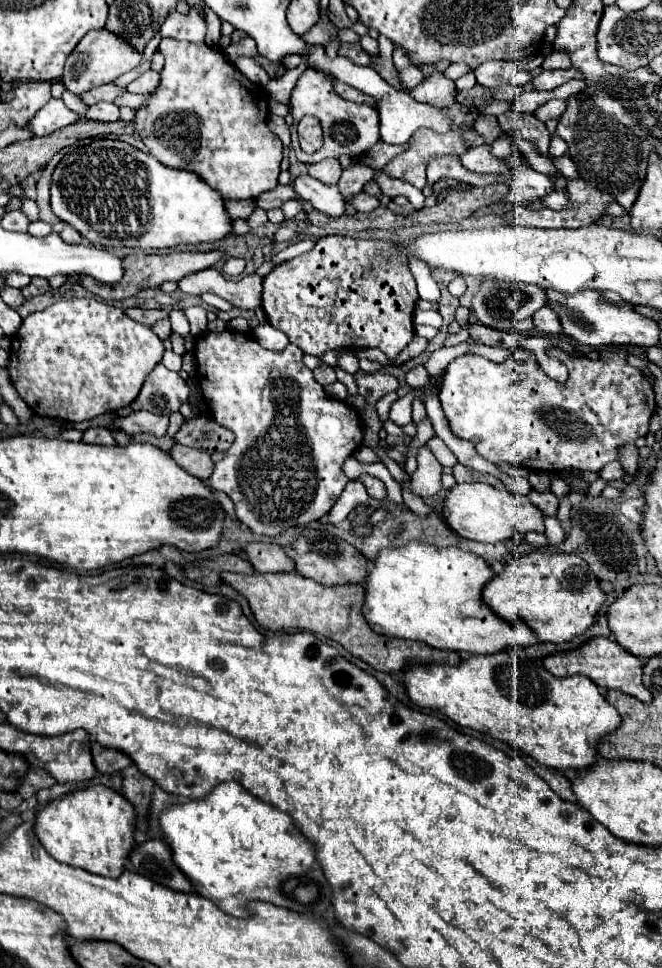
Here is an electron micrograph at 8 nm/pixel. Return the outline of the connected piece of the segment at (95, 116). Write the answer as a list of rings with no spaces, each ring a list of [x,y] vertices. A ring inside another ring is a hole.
[[[101,102],[101,104],[93,104],[87,114],[87,120],[97,120],[97,122],[115,122],[119,120],[119,108],[113,102]]]

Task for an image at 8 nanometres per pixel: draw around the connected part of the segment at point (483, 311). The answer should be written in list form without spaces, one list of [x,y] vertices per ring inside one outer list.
[[[485,278],[485,280],[481,280],[477,292],[473,294],[471,312],[483,326],[489,326],[495,330],[509,330],[513,322],[531,318],[533,312],[543,308],[543,304],[545,304],[545,292],[535,284],[501,282],[495,278]]]

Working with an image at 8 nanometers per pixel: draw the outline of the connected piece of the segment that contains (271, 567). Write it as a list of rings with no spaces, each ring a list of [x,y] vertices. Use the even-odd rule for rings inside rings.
[[[253,542],[243,552],[257,572],[295,572],[295,562],[277,544]]]

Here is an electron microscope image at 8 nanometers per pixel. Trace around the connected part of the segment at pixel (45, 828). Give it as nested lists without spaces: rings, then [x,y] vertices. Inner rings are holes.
[[[91,786],[49,802],[37,812],[35,832],[55,860],[91,874],[117,878],[129,862],[129,852],[135,848],[135,822],[135,808],[121,794],[107,786]]]

